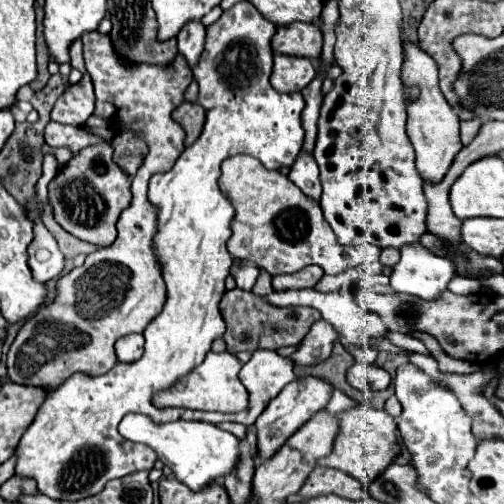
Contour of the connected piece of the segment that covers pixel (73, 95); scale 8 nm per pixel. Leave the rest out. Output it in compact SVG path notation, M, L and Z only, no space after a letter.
M84 75L80 83L68 87L52 109L52 121L82 127L94 113L94 87L90 75Z

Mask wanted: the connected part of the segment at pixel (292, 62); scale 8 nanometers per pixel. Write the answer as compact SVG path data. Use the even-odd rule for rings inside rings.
M274 55L270 85L280 93L302 91L316 77L316 67L310 59Z

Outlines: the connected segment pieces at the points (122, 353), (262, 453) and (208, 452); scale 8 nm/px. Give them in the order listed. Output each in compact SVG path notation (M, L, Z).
M140 333L126 335L116 341L116 355L120 363L134 363L142 357L144 351L144 337Z
M298 377L294 383L286 385L276 399L270 401L270 405L264 409L264 413L256 419L256 435L258 435L258 459L268 461L280 445L286 443L290 435L296 433L316 411L320 411L332 393L332 385L328 385L324 379L318 377Z
M128 413L120 423L120 435L124 439L152 447L158 453L158 459L164 465L168 465L174 471L174 475L194 491L206 487L212 481L222 483L222 477L236 467L240 457L240 441L232 433L202 421L154 423L148 415Z

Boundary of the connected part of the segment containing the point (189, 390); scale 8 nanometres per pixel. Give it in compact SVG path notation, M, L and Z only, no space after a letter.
M208 351L206 359L194 367L188 375L182 375L172 383L168 391L160 391L152 397L152 403L156 407L184 407L184 409L200 409L200 411L220 411L220 413L236 413L248 407L248 391L238 379L242 363L236 359L236 355L224 351L214 353Z

